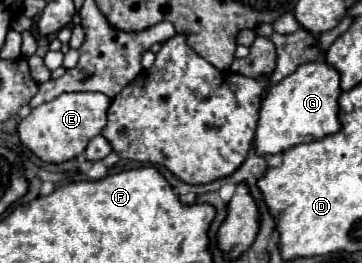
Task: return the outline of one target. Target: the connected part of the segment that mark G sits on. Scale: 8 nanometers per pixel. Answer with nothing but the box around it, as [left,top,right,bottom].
[254,62,342,156]

